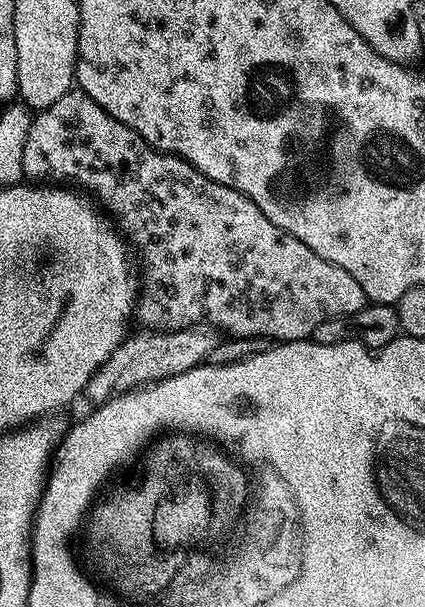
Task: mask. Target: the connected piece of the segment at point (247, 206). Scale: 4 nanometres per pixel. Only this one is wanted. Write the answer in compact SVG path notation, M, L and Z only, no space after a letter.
M79 89L68 91L62 97L58 97L54 105L43 108L33 118L30 133L26 133L26 149L22 149L22 165L24 174L29 180L39 181L44 185L67 185L73 189L79 189L91 196L109 216L110 214L116 215L115 222L119 230L123 232L127 242L133 248L136 246L140 250L140 259L144 262L144 279L142 275L142 286L138 291L134 312L135 322L140 322L141 328L153 331L177 331L182 327L203 325L205 328L215 329L234 339L266 337L276 343L298 343L311 337L314 329L322 325L322 321L358 313L369 302L366 293L362 293L362 285L358 285L358 281L354 281L354 277L350 277L346 269L338 269L338 265L330 265L330 261L318 257L318 253L314 253L310 245L302 245L298 237L274 225L274 221L270 221L270 217L264 215L262 209L258 209L258 205L250 201L250 197L226 185L218 185L218 181L210 181L210 177L206 177L201 171L194 169L194 165L190 165L176 155L167 155L165 151L155 151L141 135L134 133L134 129L110 117L110 113L106 113L106 109L102 109L102 105L98 105L98 101L91 99L85 91Z

